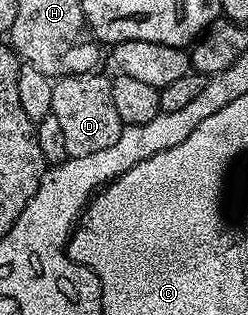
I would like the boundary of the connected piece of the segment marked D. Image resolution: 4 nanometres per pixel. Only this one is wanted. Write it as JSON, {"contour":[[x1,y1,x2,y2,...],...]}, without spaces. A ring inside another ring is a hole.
{"contour":[[93,71,76,76,61,76,53,83,51,115,57,118,63,129,68,156,93,154,97,150,105,150,105,146,113,146,113,142,121,138,124,124,113,106,111,80,99,75,98,71]]}

